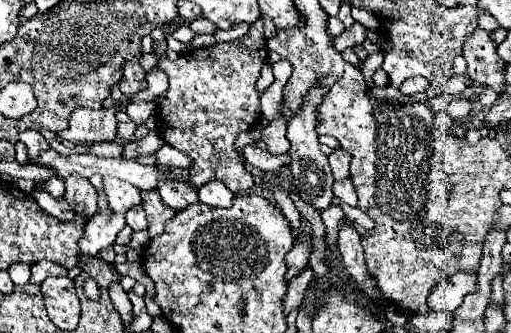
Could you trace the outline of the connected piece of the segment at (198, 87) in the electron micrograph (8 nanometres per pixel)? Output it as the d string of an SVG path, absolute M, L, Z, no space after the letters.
M256 20L238 40L188 50L180 54L176 62L166 58L166 42L156 40L154 54L158 56L158 66L154 70L162 70L168 76L168 90L158 96L156 128L166 144L192 158L188 182L158 182L156 190L162 200L174 210L184 210L198 202L198 188L210 180L224 182L234 194L250 190L254 186L254 178L236 150L236 138L238 134L252 130L262 116L256 82L268 58L264 22Z

